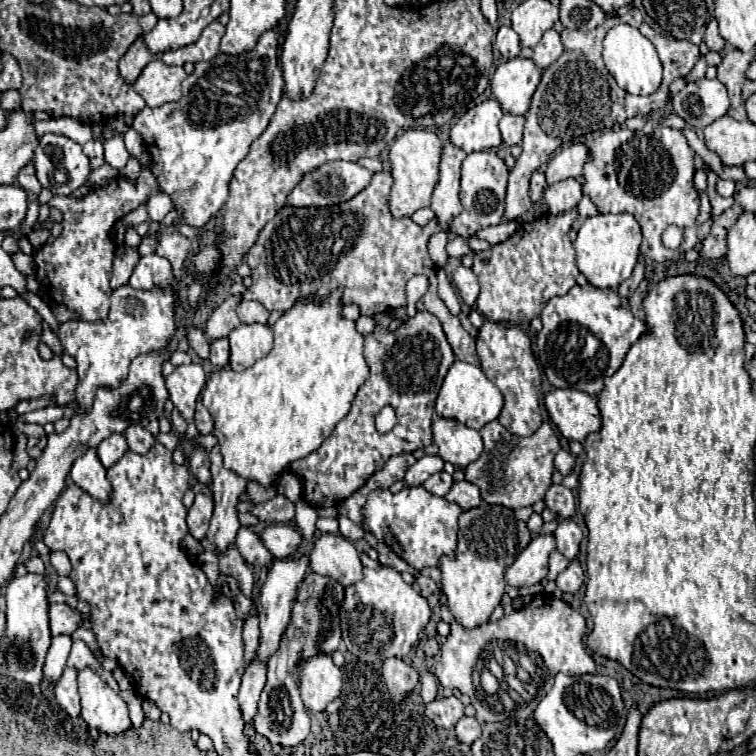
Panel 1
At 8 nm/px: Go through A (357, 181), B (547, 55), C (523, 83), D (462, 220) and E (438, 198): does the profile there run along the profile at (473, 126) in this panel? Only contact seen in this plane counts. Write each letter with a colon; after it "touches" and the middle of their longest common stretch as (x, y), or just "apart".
A: apart
B: apart
C: touches (498, 102)
D: touches (481, 150)
E: touches (458, 146)

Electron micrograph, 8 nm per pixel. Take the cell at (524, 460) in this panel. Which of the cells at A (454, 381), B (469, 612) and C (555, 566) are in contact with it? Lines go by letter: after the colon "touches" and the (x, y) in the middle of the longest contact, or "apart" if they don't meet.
A: touches (488, 423)
B: touches (498, 504)
C: apart

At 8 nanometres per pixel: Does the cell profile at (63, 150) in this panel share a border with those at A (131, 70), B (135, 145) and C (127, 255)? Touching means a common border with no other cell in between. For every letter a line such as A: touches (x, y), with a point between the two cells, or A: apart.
A: apart
B: apart
C: apart

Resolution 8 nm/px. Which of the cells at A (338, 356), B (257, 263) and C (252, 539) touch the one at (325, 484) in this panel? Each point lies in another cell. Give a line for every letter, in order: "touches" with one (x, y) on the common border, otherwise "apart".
A: touches (346, 413)
B: touches (444, 333)
C: apart

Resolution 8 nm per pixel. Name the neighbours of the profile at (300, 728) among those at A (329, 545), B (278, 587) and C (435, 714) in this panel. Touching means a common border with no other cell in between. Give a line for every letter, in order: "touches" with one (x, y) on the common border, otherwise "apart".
A: touches (327, 576)
B: touches (290, 617)
C: apart

